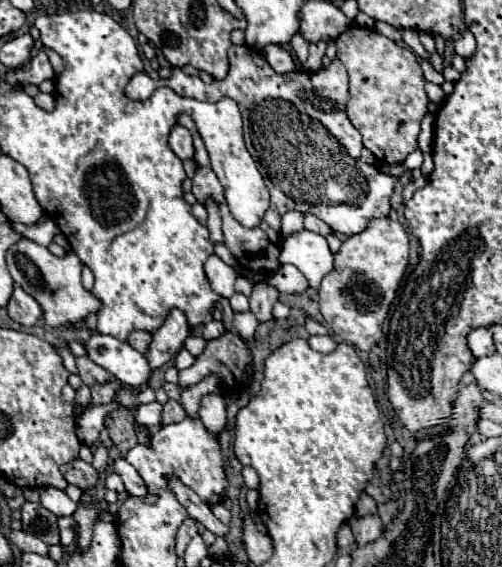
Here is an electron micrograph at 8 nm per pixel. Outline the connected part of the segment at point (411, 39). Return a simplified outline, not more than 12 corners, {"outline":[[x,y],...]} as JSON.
{"outline":[[401,30],[405,44],[419,54],[421,50],[413,48],[419,46],[419,36],[417,36],[417,30]]}

